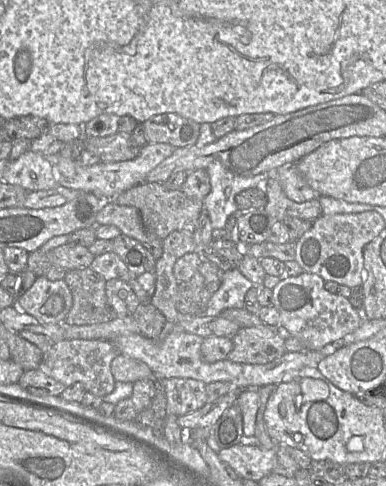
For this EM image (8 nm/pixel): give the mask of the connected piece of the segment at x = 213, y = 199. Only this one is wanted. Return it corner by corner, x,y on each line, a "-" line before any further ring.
219,161
208,167
211,189
203,200
213,229
224,228
229,216
237,211
235,196
243,190
256,187
266,191
269,173
240,177
227,171

